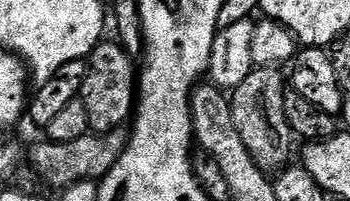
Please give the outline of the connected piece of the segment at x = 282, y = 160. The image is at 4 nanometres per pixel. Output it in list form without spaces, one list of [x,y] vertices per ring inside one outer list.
[[[255,67],[229,95],[237,133],[241,133],[241,141],[245,141],[245,149],[249,149],[253,161],[257,161],[260,169],[268,173],[278,172],[292,162],[293,132],[287,120],[285,75],[281,72],[273,67]]]

